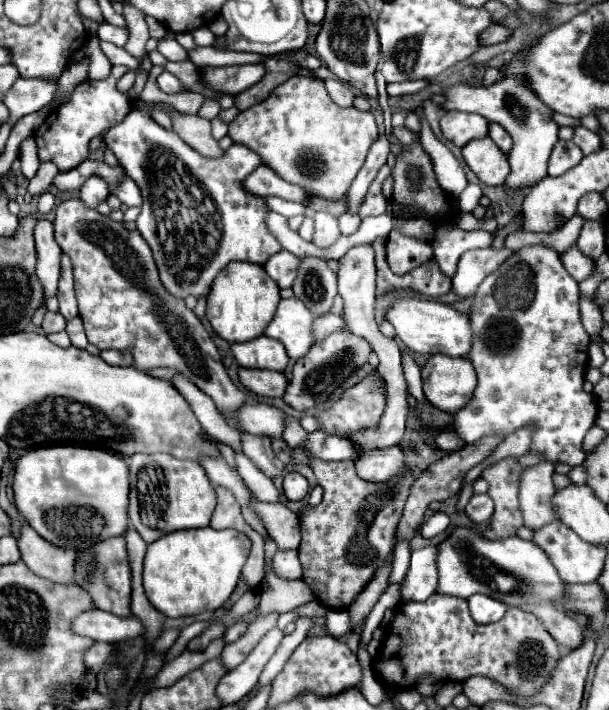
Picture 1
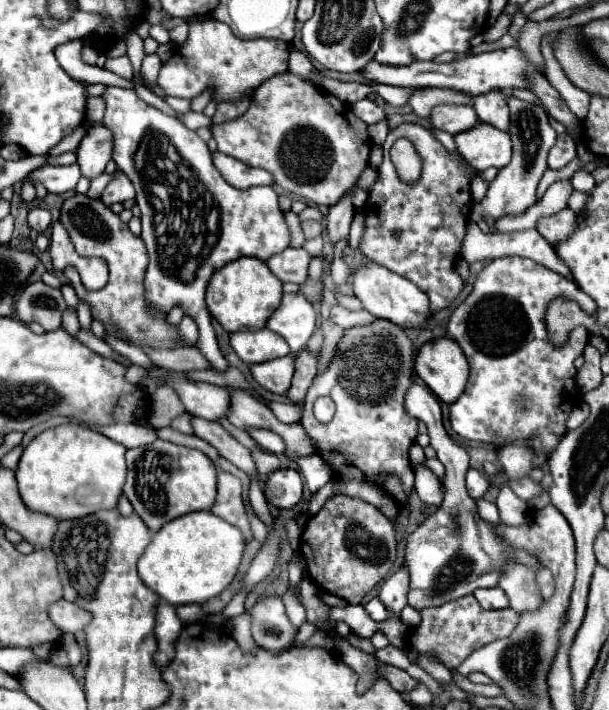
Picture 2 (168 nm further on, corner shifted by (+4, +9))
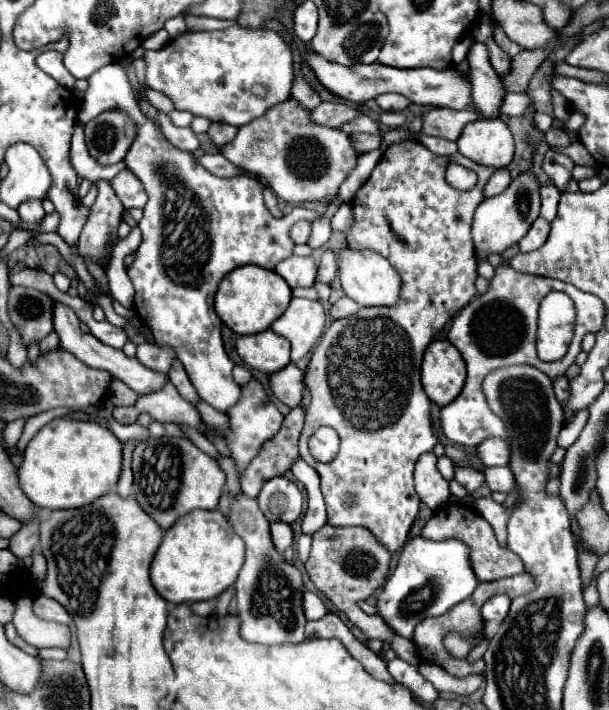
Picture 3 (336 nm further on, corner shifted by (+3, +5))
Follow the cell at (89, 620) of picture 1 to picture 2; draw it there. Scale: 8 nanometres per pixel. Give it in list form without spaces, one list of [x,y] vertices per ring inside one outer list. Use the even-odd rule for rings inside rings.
[[[64,599],[54,601],[48,607],[48,615],[52,619],[52,623],[68,633],[76,633],[84,629],[84,623],[88,623],[88,619],[92,619],[86,611],[82,611],[80,607],[76,607],[74,603],[68,603]]]

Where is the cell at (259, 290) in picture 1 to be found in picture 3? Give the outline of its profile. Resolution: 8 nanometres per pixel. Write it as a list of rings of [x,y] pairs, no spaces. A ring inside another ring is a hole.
[[[241,265],[225,275],[215,293],[215,311],[219,319],[237,335],[251,335],[269,329],[269,325],[283,315],[291,301],[291,287],[269,269],[259,265]]]

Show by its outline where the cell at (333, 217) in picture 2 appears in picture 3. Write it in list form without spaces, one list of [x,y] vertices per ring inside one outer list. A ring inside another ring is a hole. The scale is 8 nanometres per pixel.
[[[325,249],[317,271],[317,281],[331,283],[335,279],[335,273],[337,273],[337,253],[331,249]]]

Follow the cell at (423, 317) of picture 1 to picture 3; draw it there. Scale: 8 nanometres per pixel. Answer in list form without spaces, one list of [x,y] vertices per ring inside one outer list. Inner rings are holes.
[[[345,249],[339,253],[339,279],[347,297],[355,299],[361,307],[393,307],[401,297],[401,277],[385,261],[385,257],[373,251],[351,251]]]

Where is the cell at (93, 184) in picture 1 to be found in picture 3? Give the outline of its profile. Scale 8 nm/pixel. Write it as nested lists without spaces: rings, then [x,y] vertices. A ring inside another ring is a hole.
[[[109,111],[85,125],[85,141],[89,155],[99,165],[115,165],[123,161],[135,139],[135,127],[121,111]]]

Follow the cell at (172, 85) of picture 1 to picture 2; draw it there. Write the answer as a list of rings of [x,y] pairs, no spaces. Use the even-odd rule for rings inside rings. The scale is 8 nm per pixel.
[[[212,19],[206,23],[189,24],[188,37],[179,47],[178,53],[174,53],[166,63],[162,63],[158,83],[166,95],[182,99],[194,99],[204,89],[214,89],[212,99],[216,103],[222,103],[222,101],[240,101],[244,97],[250,97],[256,91],[256,87],[260,87],[260,83],[272,79],[274,75],[284,73],[286,69],[288,69],[288,43],[280,39],[238,39],[236,35],[232,35],[226,23]]]

